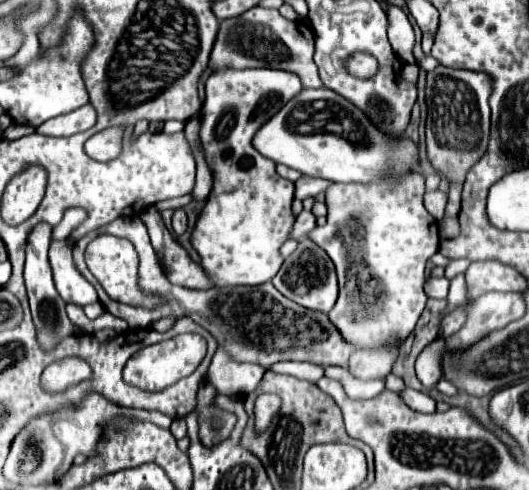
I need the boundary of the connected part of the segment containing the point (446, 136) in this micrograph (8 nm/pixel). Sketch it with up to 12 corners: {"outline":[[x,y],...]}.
{"outline":[[425,77],[427,157],[463,183],[489,143],[491,79]]}

